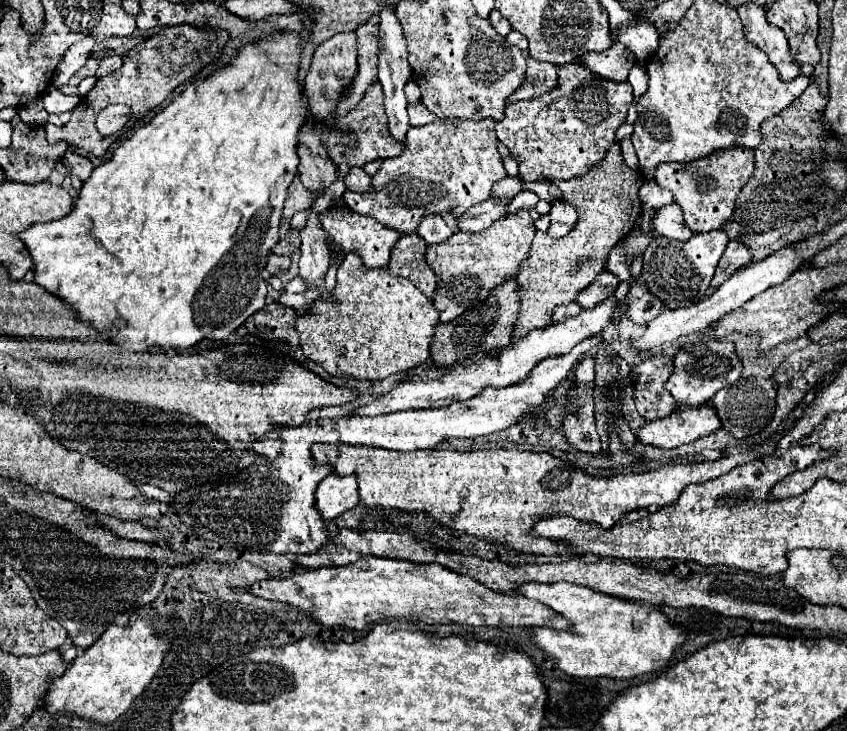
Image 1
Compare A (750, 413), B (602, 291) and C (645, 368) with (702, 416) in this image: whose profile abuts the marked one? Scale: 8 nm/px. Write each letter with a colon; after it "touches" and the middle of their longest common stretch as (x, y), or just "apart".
A: touches (715, 414)
B: apart
C: touches (662, 417)

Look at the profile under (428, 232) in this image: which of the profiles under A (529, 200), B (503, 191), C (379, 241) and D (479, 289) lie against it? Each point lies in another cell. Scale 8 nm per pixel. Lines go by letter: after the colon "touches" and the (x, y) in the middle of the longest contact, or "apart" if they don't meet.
A: apart
B: apart
C: apart
D: touches (442, 241)

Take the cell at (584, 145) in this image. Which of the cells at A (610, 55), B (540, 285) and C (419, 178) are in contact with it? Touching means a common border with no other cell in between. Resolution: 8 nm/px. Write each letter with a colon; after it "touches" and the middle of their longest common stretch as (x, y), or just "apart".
A: touches (594, 71)
B: touches (587, 172)
C: touches (496, 133)

